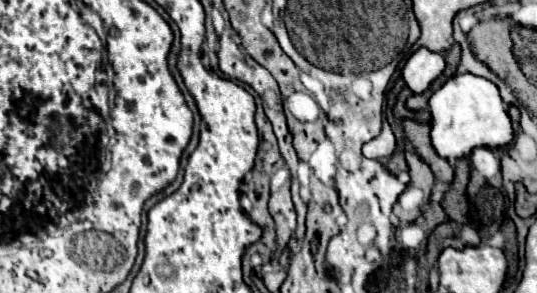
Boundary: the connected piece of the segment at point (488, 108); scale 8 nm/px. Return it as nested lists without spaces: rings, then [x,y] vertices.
[[[457,74],[449,78],[429,100],[431,110],[431,144],[435,152],[445,160],[459,160],[471,156],[473,148],[503,148],[513,140],[511,120],[507,114],[507,104],[503,104],[499,90],[493,82],[473,76]]]

